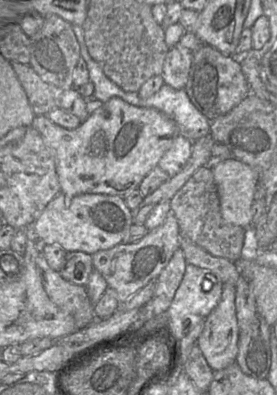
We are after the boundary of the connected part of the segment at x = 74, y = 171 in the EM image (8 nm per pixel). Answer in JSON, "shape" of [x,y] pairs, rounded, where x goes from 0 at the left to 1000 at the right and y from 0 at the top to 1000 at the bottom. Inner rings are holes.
{"shape":[[[408,246],[274,327],[238,327],[166,291],[126,291],[116,322],[184,375],[217,486],[245,499],[383,491],[448,501],[498,476],[650,339],[635,311],[560,273],[495,271]]]}

